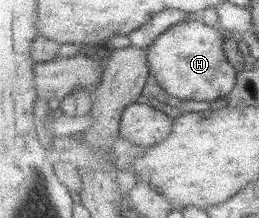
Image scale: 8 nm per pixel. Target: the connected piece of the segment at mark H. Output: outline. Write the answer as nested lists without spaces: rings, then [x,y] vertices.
[[[200,16],[186,19],[170,27],[147,49],[152,73],[163,89],[181,100],[212,102],[227,98],[238,85],[240,72],[231,63],[226,40],[217,25],[208,25]]]

